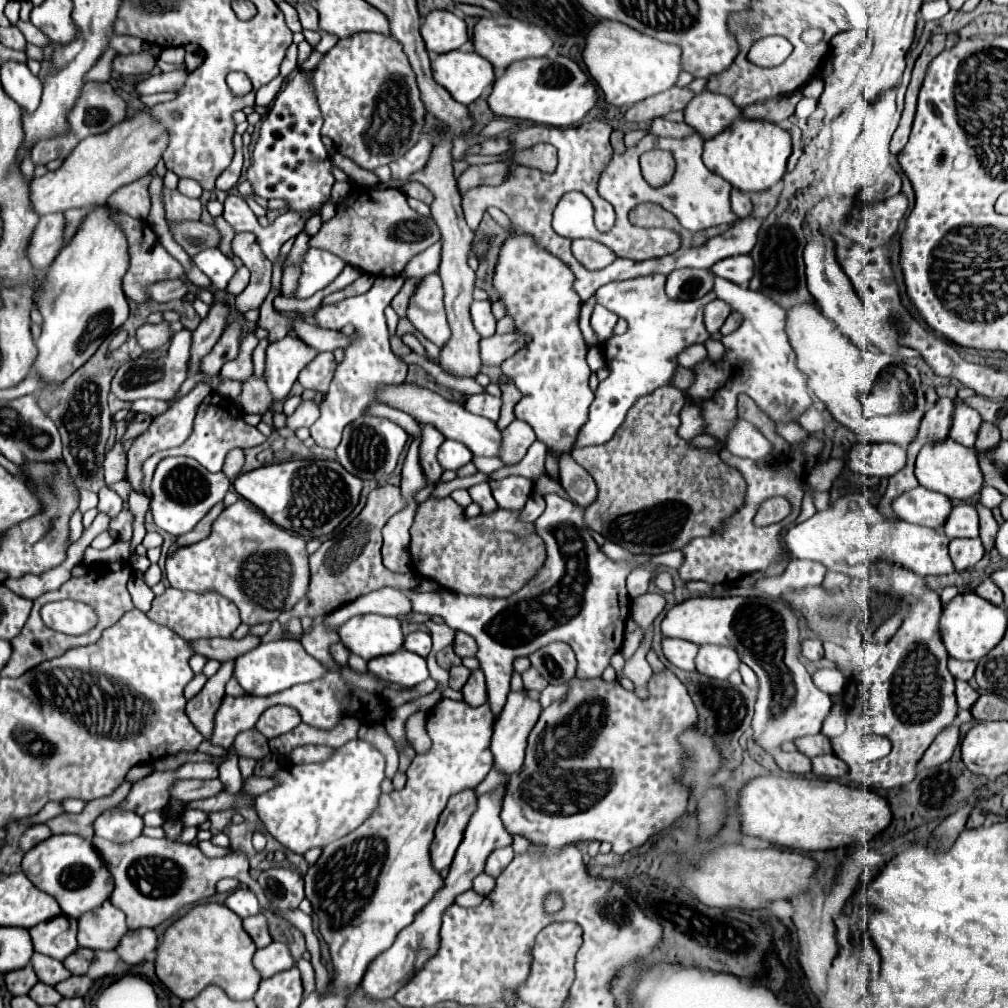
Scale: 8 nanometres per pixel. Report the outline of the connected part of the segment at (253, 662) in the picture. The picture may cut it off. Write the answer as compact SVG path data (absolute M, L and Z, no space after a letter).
M283 638L283 640L275 640L269 644L259 644L257 648L253 648L251 652L239 656L235 660L235 668L233 668L233 676L235 680L241 684L241 688L253 696L269 696L275 692L281 692L285 688L291 688L295 684L305 684L305 682L313 682L315 678L321 678L327 672L327 668L317 662L313 656L309 656L299 640L291 640L291 638Z

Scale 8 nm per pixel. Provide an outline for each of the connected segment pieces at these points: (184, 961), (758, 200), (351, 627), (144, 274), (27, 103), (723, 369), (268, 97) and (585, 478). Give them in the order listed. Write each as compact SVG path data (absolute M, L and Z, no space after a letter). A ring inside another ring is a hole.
M215 902L197 904L163 932L157 946L155 974L181 1000L195 998L209 984L223 988L231 1000L247 1000L253 998L261 982L251 962L255 950L251 936L243 930L241 918L235 912Z
M763 190L763 194L749 194L753 200L753 214L755 218L767 218L767 214L777 206L777 196L771 190Z
M365 614L355 616L339 626L339 638L351 654L371 660L393 654L403 646L403 630L397 618Z
M115 214L115 220L121 224L127 240L129 240L129 254L131 254L131 266L129 266L129 272L125 274L125 280L123 280L123 290L125 290L125 296L137 304L141 302L149 302L151 298L147 298L147 294L143 294L143 286L151 286L151 282L159 282L159 280L175 280L175 278L181 278L185 274L183 266L159 244L157 236L153 234L153 230L141 222L141 220L135 220L127 214Z
M5 62L1 66L1 86L9 98L13 98L23 110L37 110L41 102L43 84L25 64Z
M715 276L713 292L717 294L717 298L727 302L732 310L743 314L743 330L731 332L721 338L725 352L719 360L705 358L703 362L691 368L695 380L683 392L685 404L701 408L703 432L717 440L713 452L719 454L725 448L727 434L731 432L731 426L735 426L737 422L735 400L741 392L753 398L759 410L763 410L775 424L797 422L797 418L811 406L815 410L825 410L824 403L818 398L815 398L811 404L805 376L795 366L795 354L785 334L785 310L775 302L771 302L771 298L767 298L765 294L753 292L749 288L741 288L717 276Z
M277 76L269 84L259 88L257 90L257 106L269 106L273 102L273 98L277 96L277 92L281 90L281 84L283 84L283 78Z
M571 454L559 460L559 470L561 470L561 486L567 490L571 500L575 500L583 508L595 502L595 496L597 496L595 480L585 468L581 468L571 458Z

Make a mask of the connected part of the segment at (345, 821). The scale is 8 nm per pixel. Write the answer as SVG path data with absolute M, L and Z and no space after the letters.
M357 738L337 748L327 762L287 766L275 778L279 786L257 796L255 810L275 840L295 854L305 854L311 848L325 848L367 820L381 794L385 758Z

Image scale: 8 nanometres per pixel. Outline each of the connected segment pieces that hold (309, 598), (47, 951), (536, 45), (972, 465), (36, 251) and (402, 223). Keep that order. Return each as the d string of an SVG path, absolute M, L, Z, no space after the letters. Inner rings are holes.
M387 484L387 486L379 486L369 492L365 508L361 510L361 514L357 518L351 520L351 524L343 530L343 534L339 538L325 540L321 544L321 548L315 554L311 554L311 558L309 558L309 566L311 566L309 594L287 614L279 616L284 633L288 633L285 628L291 618L325 616L325 614L331 614L333 610L337 610L339 606L343 606L363 594L369 594L373 590L379 590L385 586L397 588L397 590L411 590L421 582L419 574L415 574L413 571L404 574L391 572L381 562L381 528L401 508L403 508L403 496L399 494L397 486Z
M61 914L51 922L41 922L29 930L35 944L35 952L51 956L55 960L67 958L77 950L77 920Z
M491 14L477 22L473 30L473 50L487 58L495 68L507 68L517 60L525 60L531 56L545 56L553 46L551 38L535 24L511 18L509 15Z
M945 438L943 442L927 444L919 450L917 462L915 462L915 476L921 486L927 486L929 490L941 492L947 498L957 500L969 500L983 488L983 474L979 468L979 460L975 458L975 450L967 448L963 444L957 444L951 438Z
M45 214L33 232L27 254L35 268L47 268L63 248L63 214Z
M357 190L339 206L335 218L325 222L309 240L309 246L329 250L341 256L347 264L371 276L399 276L405 264L431 244L439 242L441 234L435 220L421 216L409 208L407 198L399 190Z

